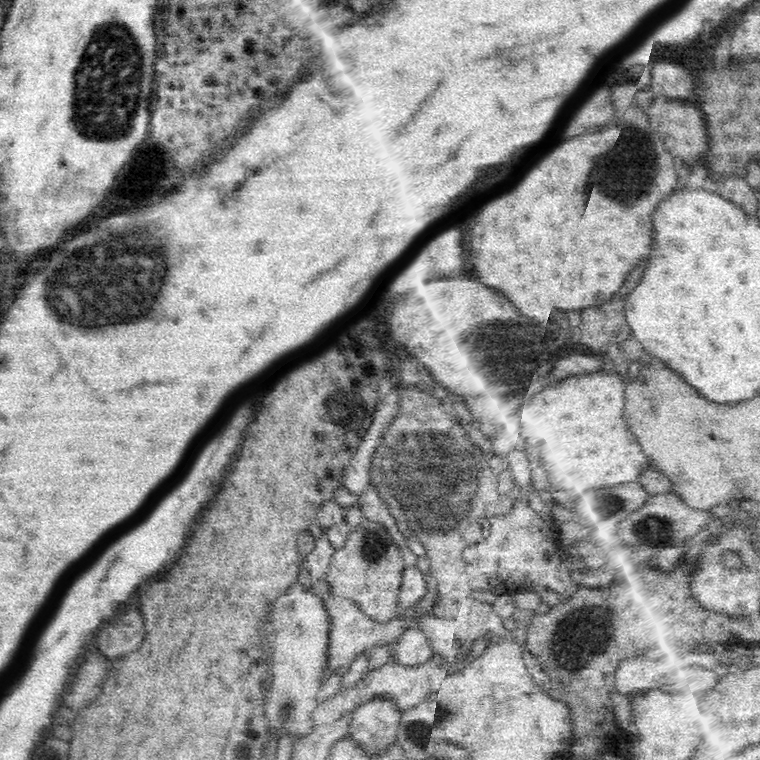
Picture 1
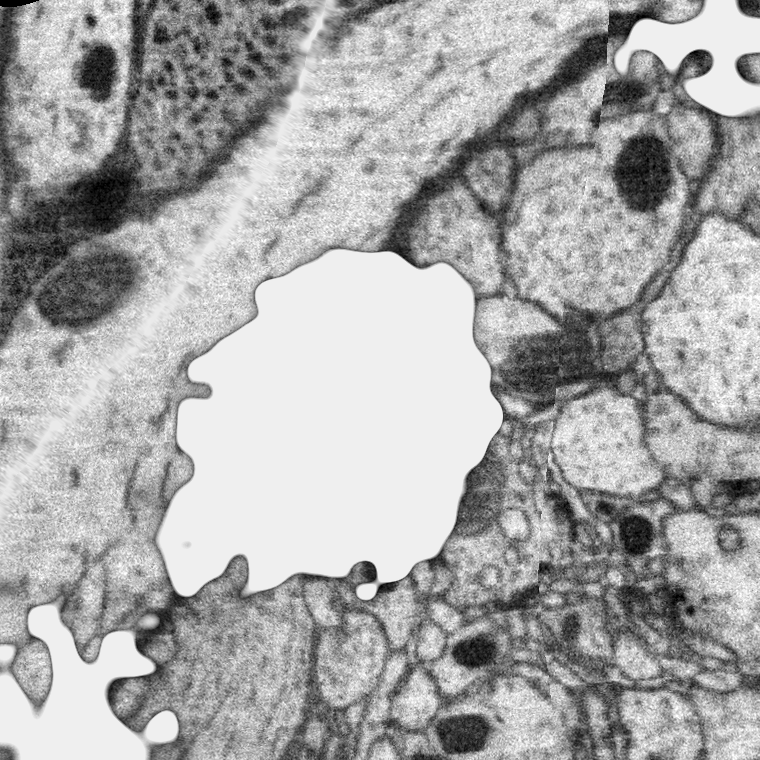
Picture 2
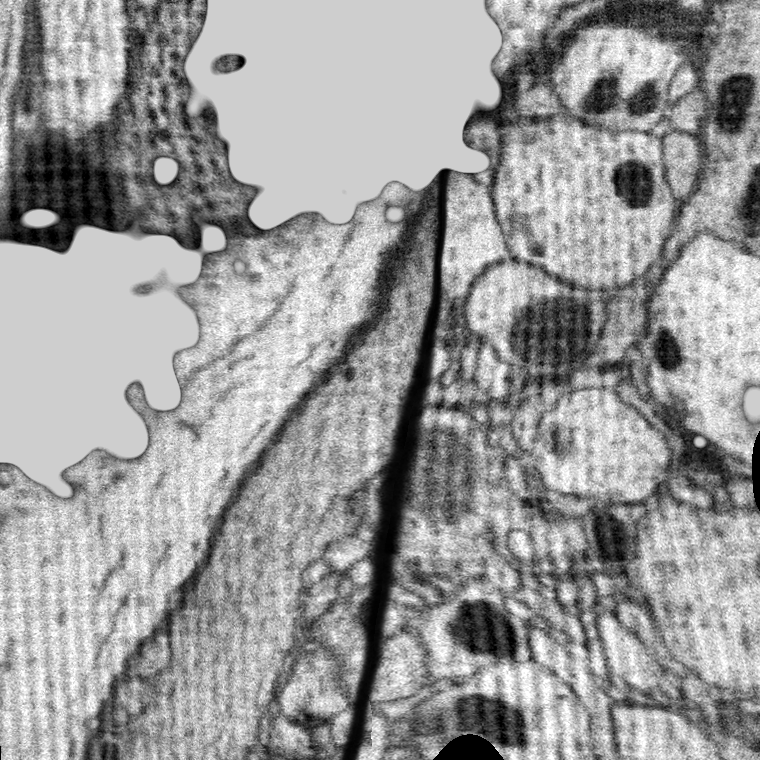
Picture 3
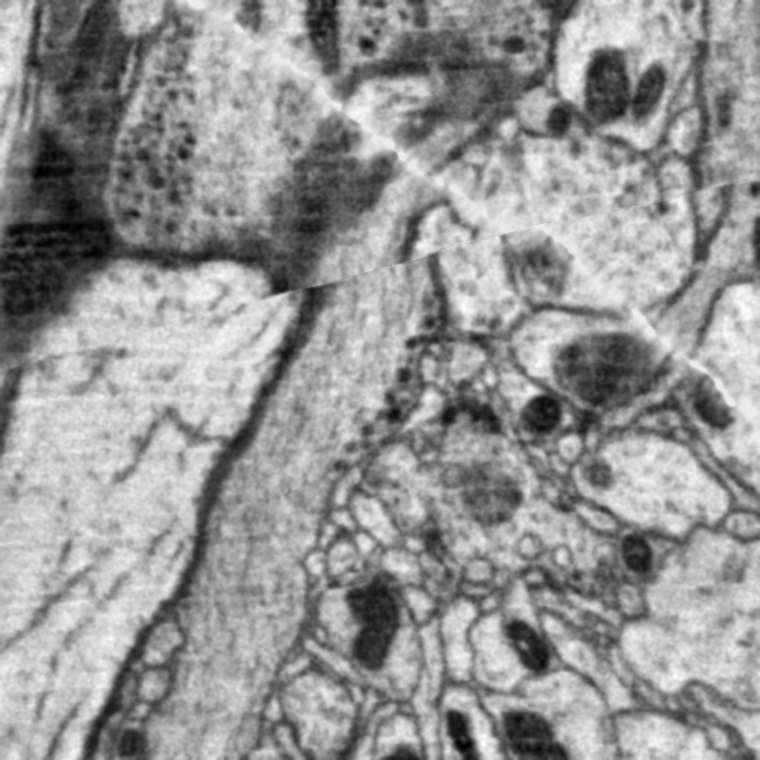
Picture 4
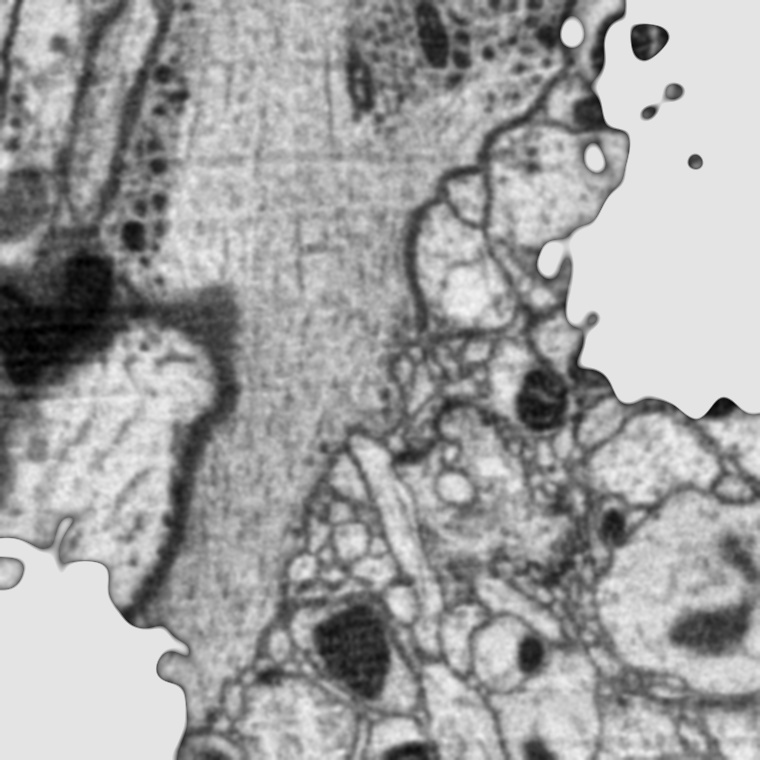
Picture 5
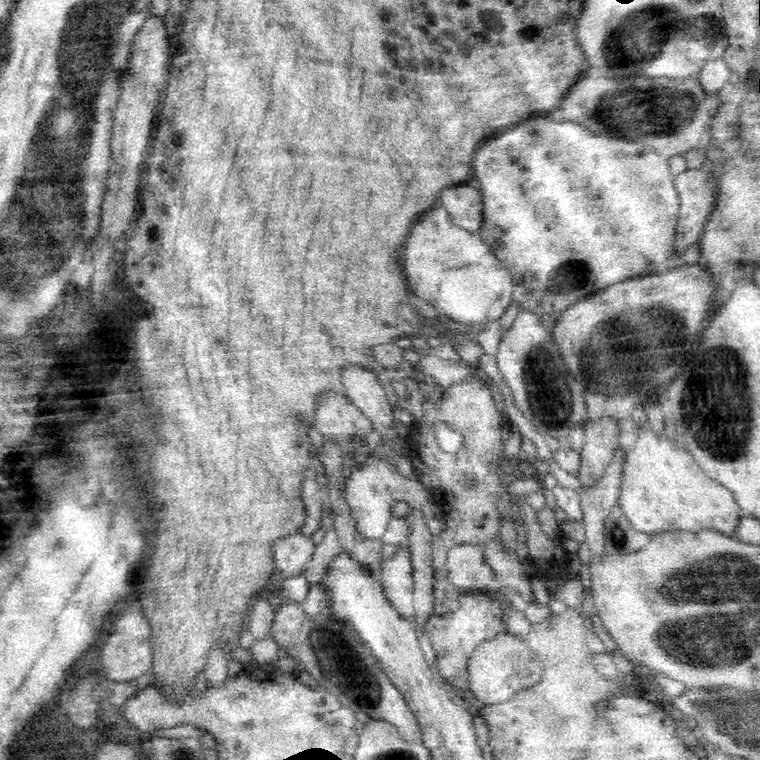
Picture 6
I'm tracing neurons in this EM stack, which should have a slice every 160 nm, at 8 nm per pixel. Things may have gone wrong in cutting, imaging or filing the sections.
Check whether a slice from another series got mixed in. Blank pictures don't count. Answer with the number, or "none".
none

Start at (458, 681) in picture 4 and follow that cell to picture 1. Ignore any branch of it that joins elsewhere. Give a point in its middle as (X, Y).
(375, 727)

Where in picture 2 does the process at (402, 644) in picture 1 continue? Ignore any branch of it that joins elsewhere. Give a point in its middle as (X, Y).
(432, 642)

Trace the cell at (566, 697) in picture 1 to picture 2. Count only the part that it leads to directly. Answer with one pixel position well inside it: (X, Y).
(582, 631)

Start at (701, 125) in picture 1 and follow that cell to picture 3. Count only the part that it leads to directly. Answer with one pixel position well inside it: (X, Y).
(682, 157)

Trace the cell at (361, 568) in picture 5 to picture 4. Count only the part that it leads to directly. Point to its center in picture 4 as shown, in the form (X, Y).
(402, 565)

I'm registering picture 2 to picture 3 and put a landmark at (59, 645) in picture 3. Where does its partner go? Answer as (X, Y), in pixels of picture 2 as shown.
(41, 656)

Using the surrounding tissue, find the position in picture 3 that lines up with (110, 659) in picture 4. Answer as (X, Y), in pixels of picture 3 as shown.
(102, 669)

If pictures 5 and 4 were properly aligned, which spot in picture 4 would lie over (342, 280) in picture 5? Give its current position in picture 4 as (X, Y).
(366, 279)

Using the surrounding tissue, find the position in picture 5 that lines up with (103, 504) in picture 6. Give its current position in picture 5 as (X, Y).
(93, 508)

